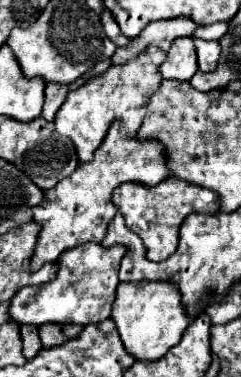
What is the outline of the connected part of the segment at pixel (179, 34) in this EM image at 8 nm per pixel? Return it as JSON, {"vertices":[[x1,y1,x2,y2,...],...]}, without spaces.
{"vertices":[[185,16,169,18,169,20,155,20,147,24,147,28,143,28,143,32,135,36,135,40,131,40,127,46,117,48,111,60,113,64,125,64,127,60,137,58,149,44,157,44,161,50,167,50,177,38,183,38,183,36,193,38,193,32,197,28,199,26,191,18,185,18]]}

